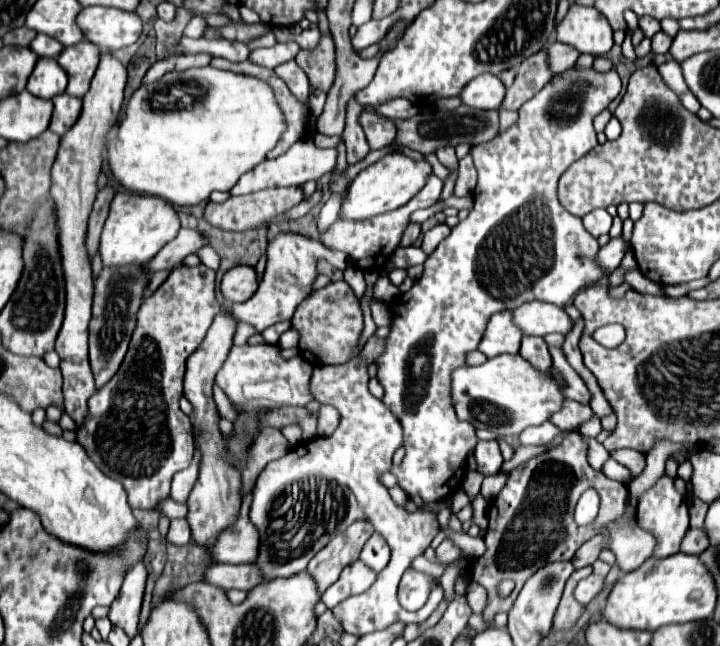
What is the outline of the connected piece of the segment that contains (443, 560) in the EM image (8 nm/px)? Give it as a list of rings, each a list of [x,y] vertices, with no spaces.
[[[444,539],[438,547],[436,547],[436,561],[440,563],[440,567],[446,567],[448,563],[456,561],[460,557],[460,549],[456,545],[452,545],[452,541]]]

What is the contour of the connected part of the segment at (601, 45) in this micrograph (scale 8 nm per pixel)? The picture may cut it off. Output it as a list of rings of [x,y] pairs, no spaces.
[[[572,5],[558,25],[558,41],[594,57],[606,55],[614,45],[612,27],[604,15],[600,15],[594,7],[580,5]]]

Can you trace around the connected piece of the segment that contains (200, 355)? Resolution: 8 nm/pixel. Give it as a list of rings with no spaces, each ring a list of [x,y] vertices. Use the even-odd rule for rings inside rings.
[[[224,311],[214,317],[212,327],[208,329],[206,339],[202,345],[194,351],[194,355],[186,363],[186,377],[184,377],[184,397],[192,403],[192,415],[190,419],[198,427],[198,437],[196,437],[196,447],[200,451],[200,473],[196,479],[196,485],[188,497],[188,523],[192,529],[192,539],[200,547],[208,547],[214,543],[218,533],[232,525],[238,517],[240,509],[240,471],[228,463],[226,459],[226,443],[224,435],[218,429],[220,415],[216,411],[216,403],[212,399],[212,387],[214,387],[214,377],[218,369],[222,367],[224,359],[228,357],[228,351],[232,349],[232,337],[234,337],[236,323],[230,319]]]

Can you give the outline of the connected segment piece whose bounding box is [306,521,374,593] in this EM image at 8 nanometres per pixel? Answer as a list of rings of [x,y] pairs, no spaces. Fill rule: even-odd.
[[[356,521],[312,557],[312,561],[306,567],[306,573],[312,575],[320,593],[328,589],[332,583],[336,583],[346,565],[358,559],[364,543],[370,539],[372,533],[374,529],[370,523]]]

